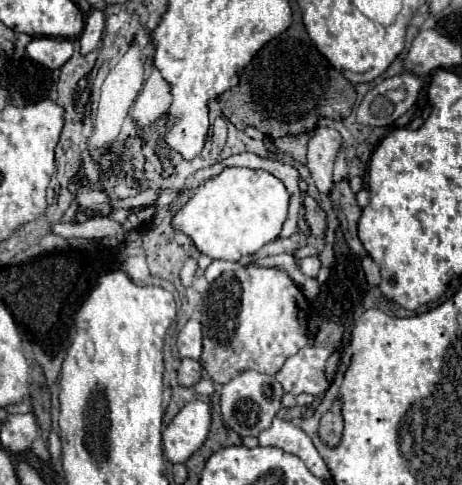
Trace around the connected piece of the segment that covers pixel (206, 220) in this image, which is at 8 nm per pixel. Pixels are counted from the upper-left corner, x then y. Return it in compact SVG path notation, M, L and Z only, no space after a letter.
M226 167L206 179L172 217L172 227L188 235L194 247L222 261L238 261L274 241L288 215L288 191L280 179L262 169Z

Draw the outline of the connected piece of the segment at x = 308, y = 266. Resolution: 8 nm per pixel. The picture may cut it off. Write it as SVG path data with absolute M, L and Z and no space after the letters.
M306 257L306 259L298 261L298 269L308 277L316 277L318 269L320 269L320 261L318 261L318 257Z

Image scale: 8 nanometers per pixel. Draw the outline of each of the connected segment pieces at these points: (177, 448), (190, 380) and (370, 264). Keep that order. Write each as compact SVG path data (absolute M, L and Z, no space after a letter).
M192 401L180 409L162 433L164 455L172 463L184 463L206 439L210 427L210 405Z
M182 359L180 369L178 369L178 385L182 387L192 387L202 375L202 367L194 359Z
M368 255L362 257L362 269L364 269L364 273L366 273L368 285L376 287L376 285L380 283L380 269L378 269L378 265L376 265Z

